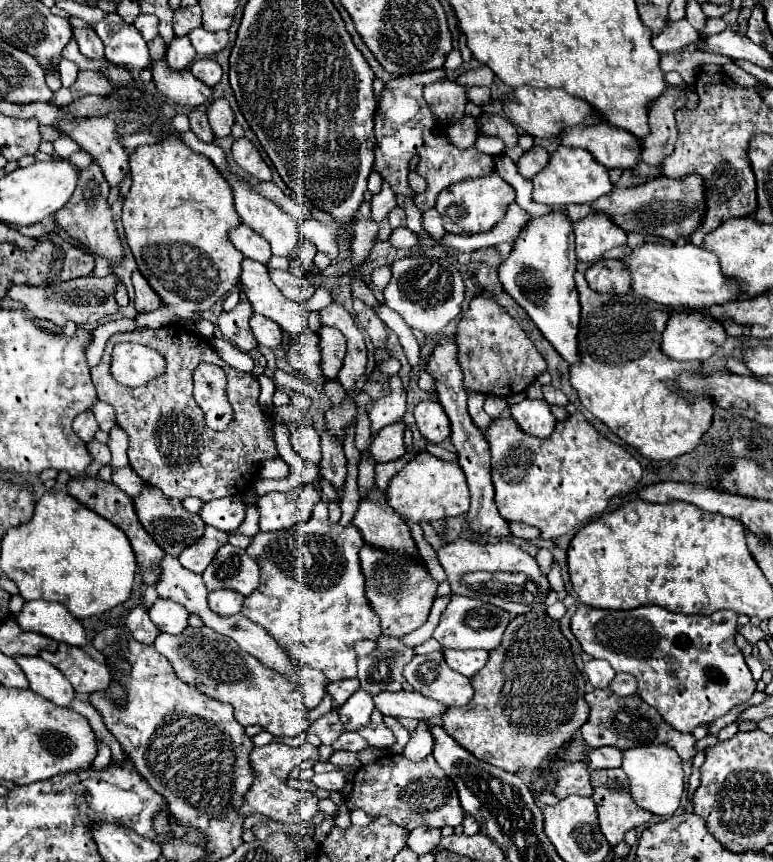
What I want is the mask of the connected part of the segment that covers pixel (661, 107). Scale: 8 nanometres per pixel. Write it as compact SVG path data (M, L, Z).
M684 90L664 92L648 112L650 132L642 140L642 162L650 166L662 166L664 158L672 154L676 142L674 112L686 102Z

